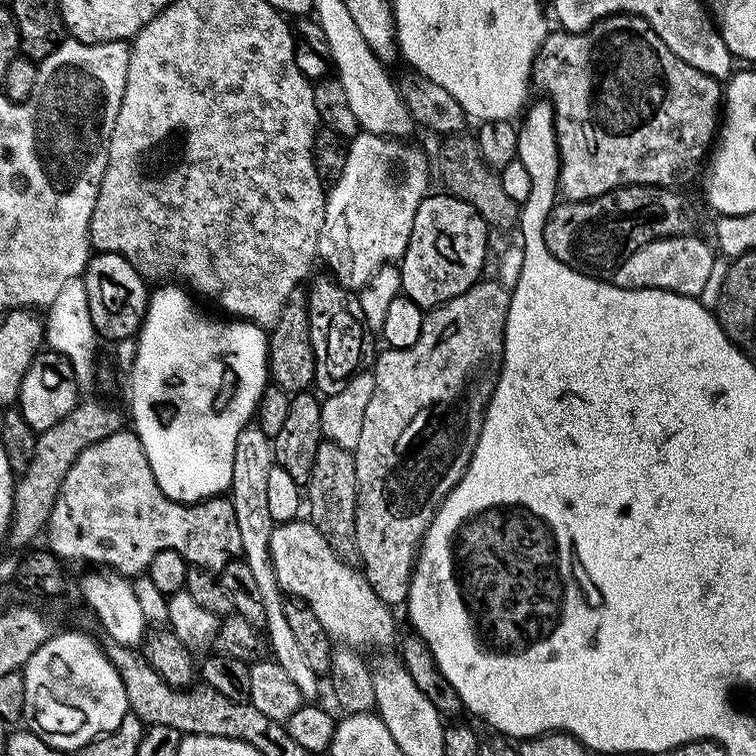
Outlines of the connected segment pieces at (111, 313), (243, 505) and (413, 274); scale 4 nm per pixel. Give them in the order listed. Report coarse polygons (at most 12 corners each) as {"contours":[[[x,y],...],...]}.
{"contours":[[[96,252],[82,279],[90,322],[109,342],[135,337],[149,285],[120,254]],[[272,440],[234,442],[230,489],[242,559],[266,610],[271,659],[312,702],[321,677],[298,647],[270,558]],[[425,196],[398,261],[419,308],[484,276],[489,225],[457,196]]]}

